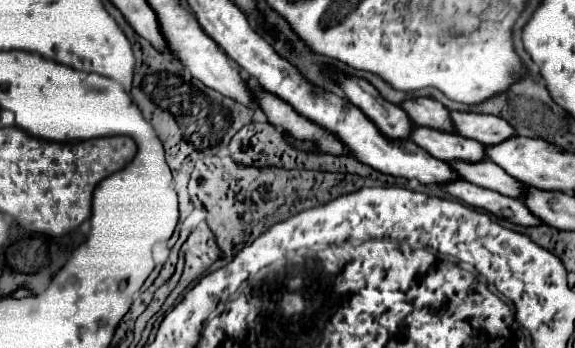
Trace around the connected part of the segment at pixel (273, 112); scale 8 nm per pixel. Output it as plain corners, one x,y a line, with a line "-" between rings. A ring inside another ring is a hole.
258,85
252,87
252,93
256,95
256,99
260,103
260,109
266,113
266,117
268,117
268,121
272,125
282,127
290,135
296,135
296,139
316,141
318,147
320,147
320,151
324,151
324,153
330,153
330,155
348,153
346,147
334,135
328,135
322,127
318,127
316,123
312,123
306,117
298,115
286,101
278,99
276,95
264,91

